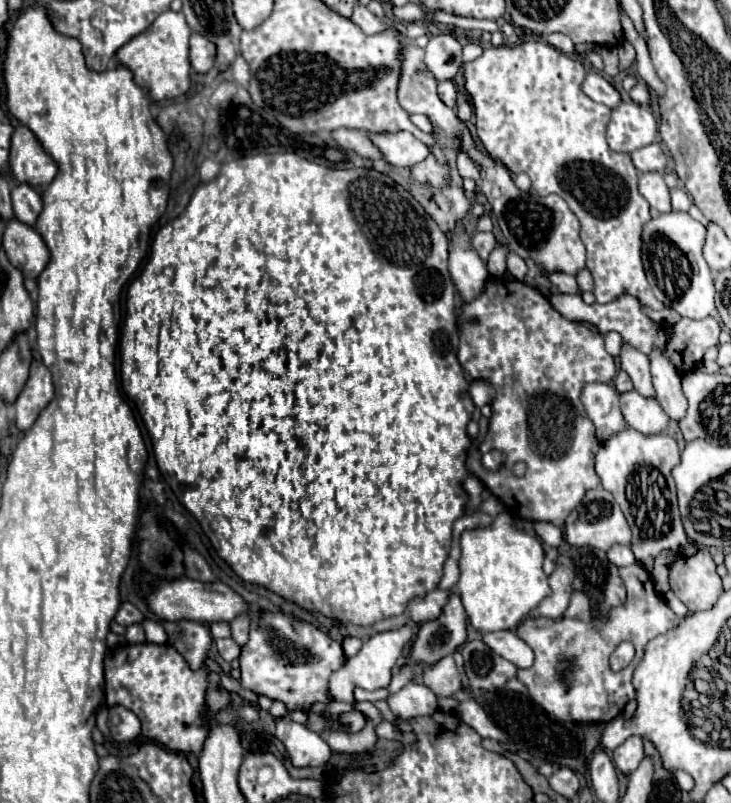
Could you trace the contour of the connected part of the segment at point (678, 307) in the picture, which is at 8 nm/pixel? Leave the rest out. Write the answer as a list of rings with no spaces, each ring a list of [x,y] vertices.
[[[660,213],[652,217],[642,233],[642,259],[654,295],[682,317],[704,319],[714,309],[714,281],[702,255],[706,229],[688,213]]]

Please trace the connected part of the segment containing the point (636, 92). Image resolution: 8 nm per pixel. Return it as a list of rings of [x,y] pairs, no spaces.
[[[642,81],[642,83],[638,83],[638,85],[630,91],[630,97],[632,97],[636,103],[640,103],[640,105],[650,105],[652,93],[650,93],[648,85]]]

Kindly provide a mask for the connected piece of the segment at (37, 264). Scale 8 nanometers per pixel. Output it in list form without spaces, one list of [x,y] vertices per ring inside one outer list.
[[[16,219],[6,221],[2,247],[10,263],[30,279],[38,279],[46,267],[46,261],[50,261],[50,251],[46,249],[46,243],[36,233],[36,229]]]

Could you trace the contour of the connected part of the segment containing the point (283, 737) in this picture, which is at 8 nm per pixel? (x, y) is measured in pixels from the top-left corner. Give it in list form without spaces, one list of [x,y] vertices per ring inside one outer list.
[[[278,719],[276,737],[286,745],[294,767],[320,767],[332,757],[330,745],[300,723]]]

